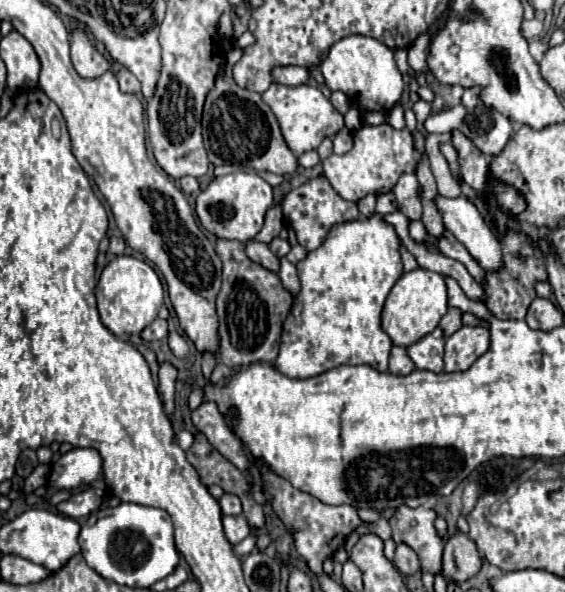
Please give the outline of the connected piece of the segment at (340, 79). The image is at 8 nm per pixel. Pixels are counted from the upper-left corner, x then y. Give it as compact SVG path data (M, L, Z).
M350 35L340 39L330 47L330 53L322 61L320 71L324 75L324 85L330 91L342 91L354 105L362 107L364 111L386 113L398 103L402 95L402 73L396 65L394 51L374 37Z

